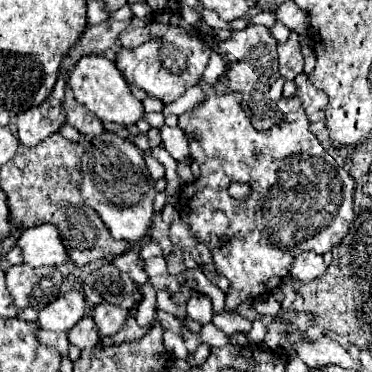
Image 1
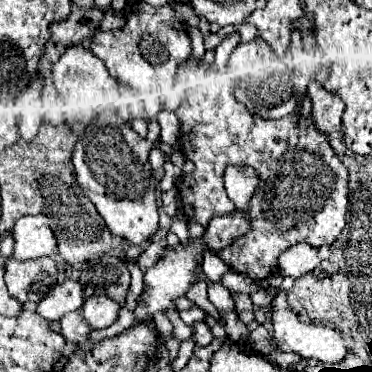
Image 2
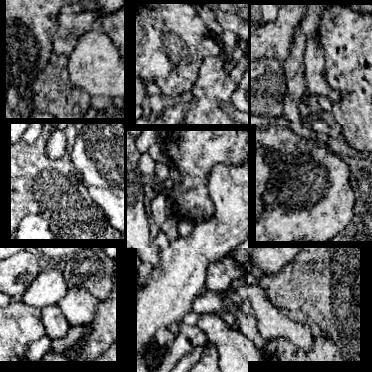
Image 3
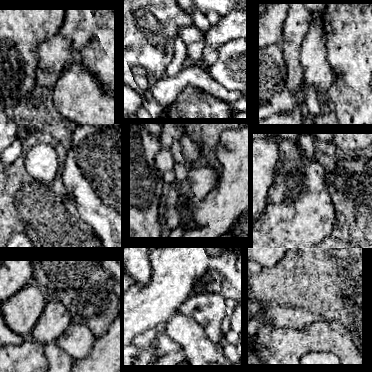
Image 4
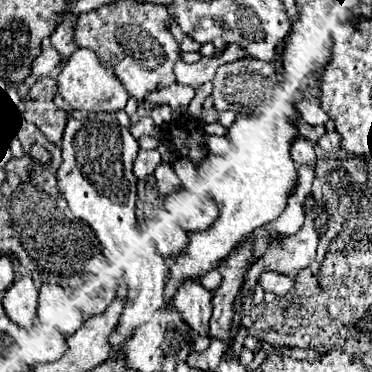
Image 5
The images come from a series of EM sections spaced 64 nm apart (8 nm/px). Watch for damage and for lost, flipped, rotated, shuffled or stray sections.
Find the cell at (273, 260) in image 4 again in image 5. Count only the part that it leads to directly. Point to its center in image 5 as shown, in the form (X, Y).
(276, 283)

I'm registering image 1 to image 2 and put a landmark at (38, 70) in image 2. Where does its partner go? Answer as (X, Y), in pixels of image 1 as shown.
(56, 78)

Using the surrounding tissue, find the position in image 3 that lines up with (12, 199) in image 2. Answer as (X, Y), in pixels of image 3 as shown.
(18, 198)

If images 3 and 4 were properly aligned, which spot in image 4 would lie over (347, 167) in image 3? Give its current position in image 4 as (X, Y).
(332, 169)

